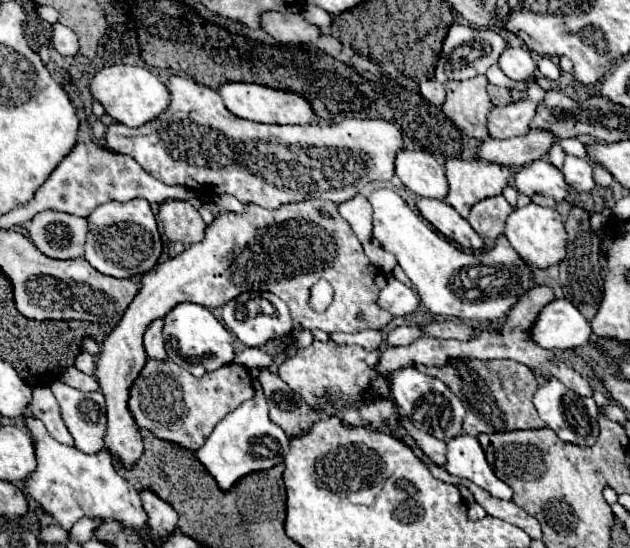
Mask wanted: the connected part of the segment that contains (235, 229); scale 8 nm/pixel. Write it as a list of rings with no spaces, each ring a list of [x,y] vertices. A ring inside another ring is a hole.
[[[302,200],[294,204],[280,206],[276,210],[266,210],[258,204],[246,204],[242,214],[236,212],[222,212],[214,218],[212,224],[206,226],[206,236],[202,242],[188,246],[182,254],[154,266],[150,272],[144,274],[142,278],[142,288],[124,312],[120,324],[114,328],[114,332],[108,334],[108,338],[102,342],[102,352],[96,364],[96,380],[100,384],[100,390],[104,394],[106,404],[106,448],[124,462],[124,466],[132,466],[136,458],[142,454],[142,438],[138,434],[138,426],[134,424],[134,418],[128,410],[128,390],[132,382],[138,378],[144,362],[148,360],[142,344],[142,336],[146,328],[156,320],[164,318],[176,304],[182,302],[194,302],[206,308],[218,308],[224,306],[226,302],[234,300],[242,292],[260,292],[268,290],[280,296],[290,310],[290,316],[294,326],[298,328],[320,328],[324,332],[356,332],[364,328],[376,328],[382,330],[384,326],[390,324],[392,314],[382,310],[376,302],[380,294],[380,284],[378,284],[378,268],[368,260],[368,256],[362,250],[360,240],[352,232],[350,224],[338,214],[338,204],[330,200]],[[318,208],[326,208],[332,218],[322,218]],[[320,278],[326,278],[332,288],[334,288],[334,300],[324,312],[314,312],[310,308],[310,288],[316,284]]]

